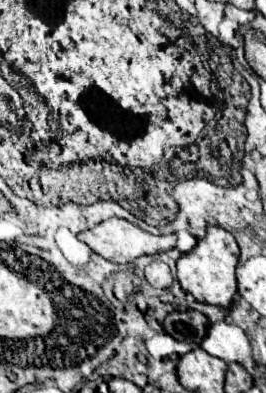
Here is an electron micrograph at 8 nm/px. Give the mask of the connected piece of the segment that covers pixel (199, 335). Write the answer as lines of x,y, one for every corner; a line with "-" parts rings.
197,310
171,312
163,322
165,332
171,334
175,340
193,344
201,344
201,340
207,336
207,326
209,326
207,316

